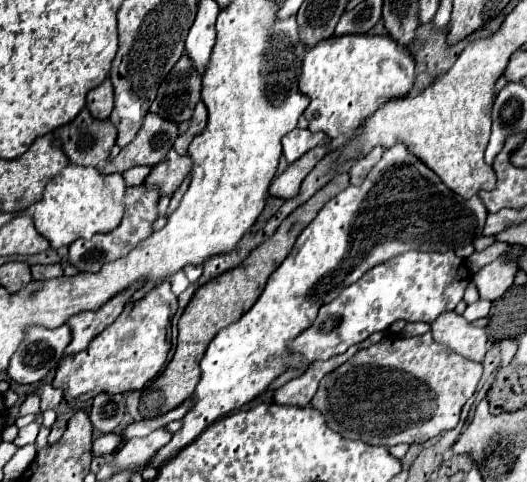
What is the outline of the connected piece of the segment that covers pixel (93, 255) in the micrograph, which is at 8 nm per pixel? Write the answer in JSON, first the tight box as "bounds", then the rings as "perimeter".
{"bounds":[69,185,159,271],"perimeter":[[[139,185],[139,187],[127,187],[125,197],[123,197],[123,205],[125,205],[125,215],[123,221],[119,223],[117,229],[109,231],[109,233],[101,233],[101,235],[93,235],[91,239],[77,239],[75,243],[71,243],[69,247],[69,261],[79,269],[79,271],[99,271],[105,263],[115,261],[117,257],[123,257],[125,253],[129,253],[139,241],[147,239],[153,233],[153,223],[159,219],[159,211],[157,211],[157,203],[159,203],[159,191],[157,187],[147,187],[147,185]]]}

